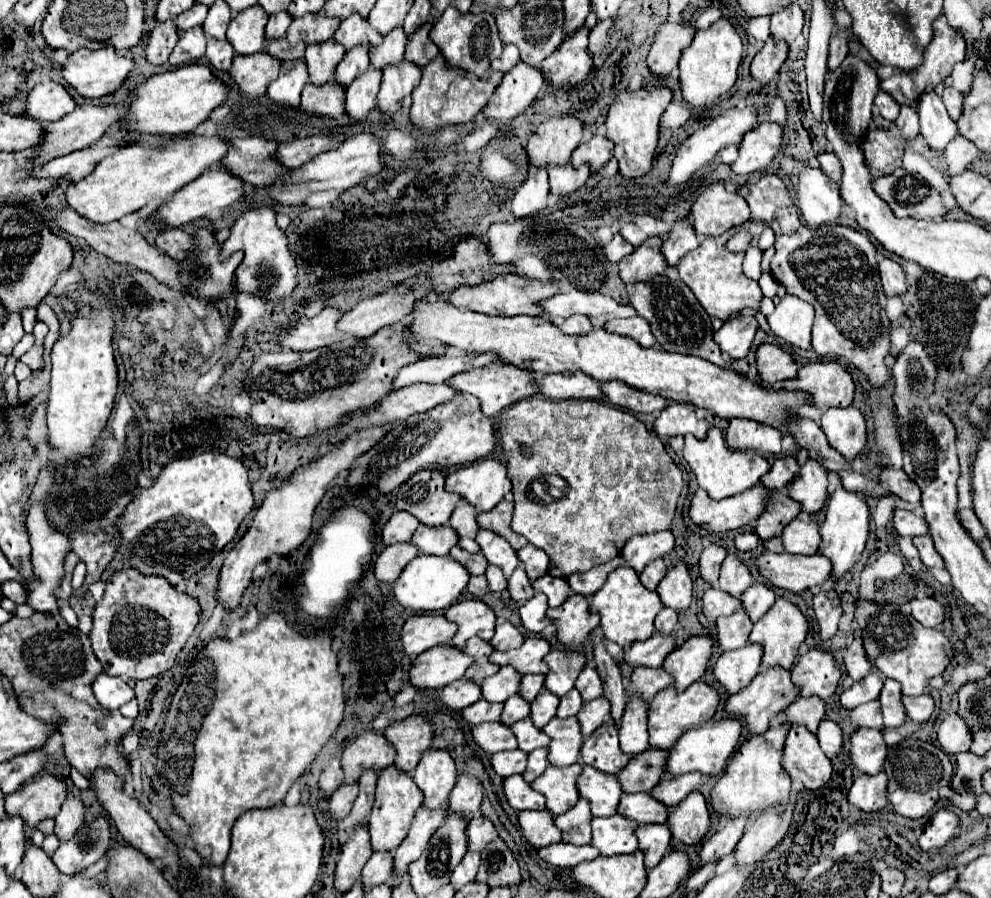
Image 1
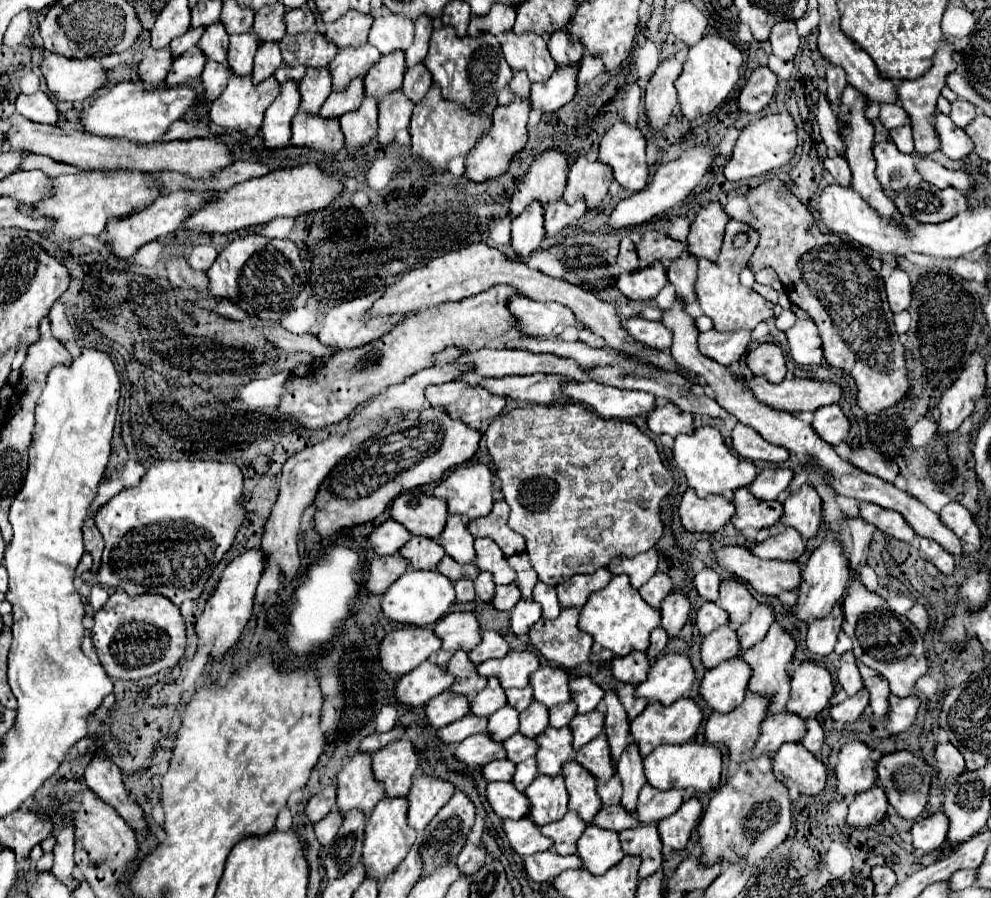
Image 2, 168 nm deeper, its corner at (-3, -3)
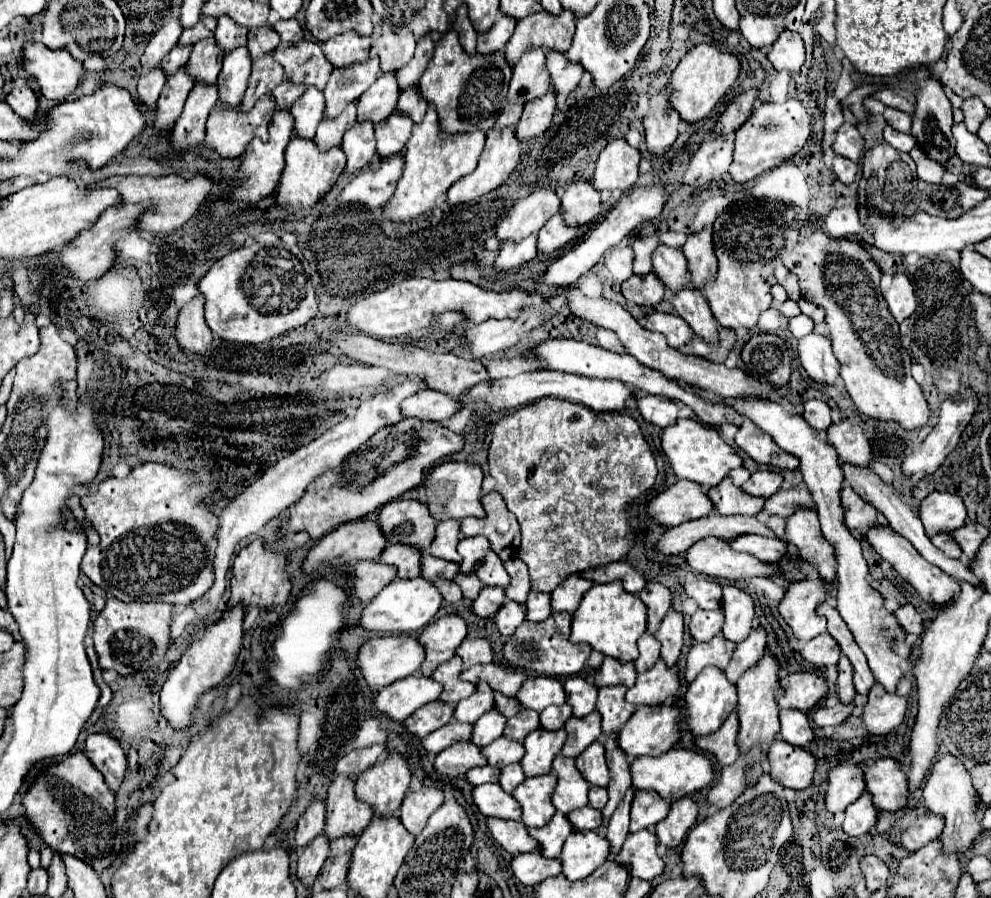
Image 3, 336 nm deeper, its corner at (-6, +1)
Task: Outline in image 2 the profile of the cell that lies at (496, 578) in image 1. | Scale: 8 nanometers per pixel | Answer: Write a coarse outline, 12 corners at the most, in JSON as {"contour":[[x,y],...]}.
{"contour":[[481,572],[475,580],[477,596],[491,602],[495,596],[495,582],[491,574]]}

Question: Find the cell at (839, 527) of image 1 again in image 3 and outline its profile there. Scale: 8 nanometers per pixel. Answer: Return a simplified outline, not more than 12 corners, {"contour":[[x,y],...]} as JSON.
{"contour":[[800,580],[786,588],[780,616],[802,642],[826,632],[816,606],[836,582]]}

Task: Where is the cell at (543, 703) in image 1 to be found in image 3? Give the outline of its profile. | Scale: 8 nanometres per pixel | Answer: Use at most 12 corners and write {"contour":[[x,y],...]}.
{"contour":[[522,708],[506,720],[504,736],[522,742],[536,728],[538,712]]}

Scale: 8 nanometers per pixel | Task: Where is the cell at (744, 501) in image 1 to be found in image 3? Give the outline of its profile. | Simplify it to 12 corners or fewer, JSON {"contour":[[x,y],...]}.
{"contour":[[678,480],[646,514],[660,526],[702,518],[714,506],[702,486]]}

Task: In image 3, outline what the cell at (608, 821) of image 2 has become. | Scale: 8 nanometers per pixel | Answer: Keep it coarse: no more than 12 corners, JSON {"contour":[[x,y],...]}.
{"contour":[[590,806],[568,814],[574,830],[596,830],[602,824],[600,810]]}

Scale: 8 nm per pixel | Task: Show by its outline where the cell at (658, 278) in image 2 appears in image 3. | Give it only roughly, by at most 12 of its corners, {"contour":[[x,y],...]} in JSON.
{"contour":[[634,274],[622,294],[638,306],[662,302],[664,284],[656,274]]}

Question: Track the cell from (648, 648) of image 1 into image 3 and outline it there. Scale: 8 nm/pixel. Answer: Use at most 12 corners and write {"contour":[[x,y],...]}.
{"contour":[[604,658],[594,684],[630,688],[636,682],[634,664]]}

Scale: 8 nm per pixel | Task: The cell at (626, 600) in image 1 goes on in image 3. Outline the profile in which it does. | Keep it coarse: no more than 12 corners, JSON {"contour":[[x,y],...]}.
{"contour":[[620,582],[594,584],[570,642],[626,664],[638,658],[646,606]]}

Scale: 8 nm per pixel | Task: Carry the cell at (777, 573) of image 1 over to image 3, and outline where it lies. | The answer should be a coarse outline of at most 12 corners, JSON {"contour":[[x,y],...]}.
{"contour":[[702,538],[686,562],[710,578],[738,580],[778,572],[720,538]]}

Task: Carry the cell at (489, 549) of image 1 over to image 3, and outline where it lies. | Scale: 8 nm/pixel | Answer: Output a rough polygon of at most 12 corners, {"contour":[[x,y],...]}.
{"contour":[[488,538],[458,542],[460,572],[476,574],[484,586],[506,588],[502,560]]}

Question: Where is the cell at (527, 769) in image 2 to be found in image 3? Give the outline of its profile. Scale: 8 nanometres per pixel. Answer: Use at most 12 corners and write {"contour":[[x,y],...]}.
{"contour":[[520,764],[500,770],[498,784],[508,794],[524,780]]}

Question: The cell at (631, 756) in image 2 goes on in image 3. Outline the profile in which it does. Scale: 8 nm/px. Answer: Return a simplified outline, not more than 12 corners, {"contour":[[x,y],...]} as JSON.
{"contour":[[630,788],[610,818],[606,840],[610,858],[614,860],[628,836]]}

